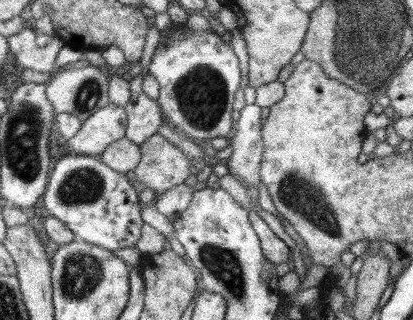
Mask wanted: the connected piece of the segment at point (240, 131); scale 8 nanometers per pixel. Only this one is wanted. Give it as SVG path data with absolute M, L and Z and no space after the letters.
M256 104L245 105L240 111L241 117L235 124L234 131L228 136L229 145L233 152L229 158L229 174L235 178L244 178L249 186L257 188L262 183L259 179L259 166L264 150L262 124L261 124L261 108Z

